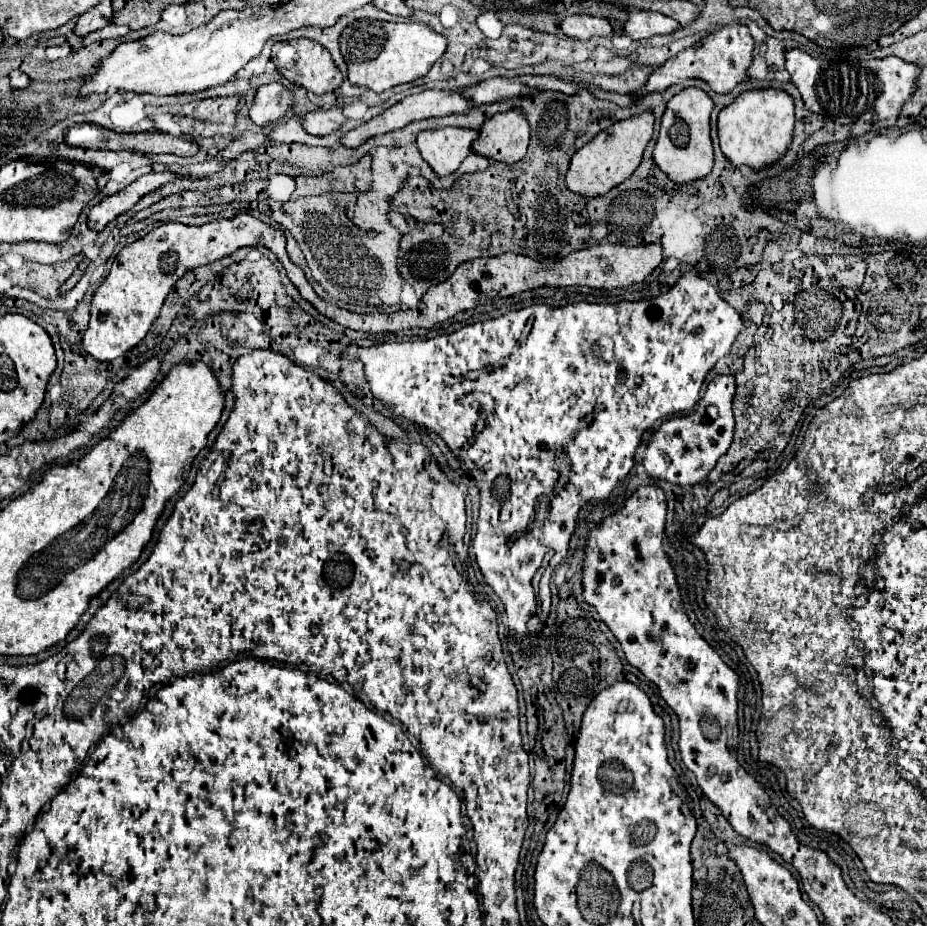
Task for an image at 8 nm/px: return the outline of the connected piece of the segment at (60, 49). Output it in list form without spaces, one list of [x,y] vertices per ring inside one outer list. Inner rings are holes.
[[[64,42],[62,46],[48,46],[48,48],[44,48],[44,56],[46,56],[46,60],[66,58],[70,52],[72,52],[72,48],[70,48],[68,42]]]

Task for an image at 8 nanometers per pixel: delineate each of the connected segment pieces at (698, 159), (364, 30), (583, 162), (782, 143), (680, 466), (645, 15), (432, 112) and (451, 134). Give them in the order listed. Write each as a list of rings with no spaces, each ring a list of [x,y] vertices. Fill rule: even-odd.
[[[686,88],[676,94],[662,116],[660,136],[652,152],[654,164],[676,184],[688,184],[706,178],[712,172],[712,142],[710,142],[710,112],[712,100],[700,88]]]
[[[360,18],[350,22],[340,34],[340,52],[348,66],[350,84],[384,92],[392,86],[424,78],[432,64],[446,52],[446,38],[420,22],[384,22]]]
[[[644,112],[640,116],[622,120],[620,124],[614,124],[608,134],[600,132],[592,142],[588,142],[584,148],[580,148],[570,162],[568,174],[566,174],[566,186],[570,192],[578,192],[580,196],[596,198],[606,192],[610,192],[614,186],[624,182],[632,172],[638,168],[642,154],[646,150],[646,144],[652,138],[652,124],[654,116],[650,112]]]
[[[766,88],[742,92],[734,104],[726,106],[718,116],[718,138],[722,154],[734,166],[762,170],[776,164],[788,150],[794,134],[794,100],[788,92]]]
[[[724,374],[724,376],[716,376],[710,384],[706,394],[702,396],[702,400],[698,402],[696,410],[688,416],[678,416],[678,418],[670,418],[666,422],[662,422],[662,426],[658,430],[652,432],[650,440],[648,440],[648,448],[644,454],[644,468],[646,472],[654,478],[654,480],[668,480],[672,484],[680,484],[680,486],[692,486],[698,484],[718,462],[720,456],[726,454],[730,442],[732,442],[732,434],[734,434],[734,412],[732,412],[732,400],[736,394],[736,380],[734,374]]]
[[[630,10],[630,18],[624,24],[624,32],[634,40],[650,38],[656,34],[672,34],[680,28],[682,26],[674,18],[650,10]]]
[[[424,90],[420,94],[404,98],[402,102],[398,102],[392,108],[384,110],[382,114],[374,116],[372,120],[364,122],[362,126],[358,126],[354,130],[348,130],[340,138],[340,144],[346,146],[346,148],[358,148],[360,144],[364,144],[372,136],[386,134],[386,132],[392,132],[392,130],[400,130],[400,128],[408,126],[410,122],[418,122],[418,120],[426,120],[426,118],[440,118],[440,116],[450,116],[450,114],[466,114],[472,106],[474,106],[474,102],[470,98],[466,98],[466,96],[462,96],[460,92],[454,92],[454,90]]]
[[[440,128],[418,134],[418,150],[436,176],[448,176],[458,170],[462,160],[470,154],[472,142],[478,138],[476,130]]]

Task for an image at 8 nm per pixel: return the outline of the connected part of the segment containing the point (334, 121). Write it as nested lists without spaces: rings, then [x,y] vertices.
[[[316,108],[312,112],[302,114],[302,126],[308,134],[314,136],[326,136],[332,134],[336,128],[340,128],[340,124],[344,124],[346,118],[342,116],[340,108]]]

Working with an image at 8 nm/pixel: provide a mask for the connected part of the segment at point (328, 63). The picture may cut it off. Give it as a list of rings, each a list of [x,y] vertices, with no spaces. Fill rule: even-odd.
[[[298,38],[298,40],[288,40],[288,42],[274,42],[274,46],[272,46],[272,62],[276,64],[278,72],[286,80],[290,80],[290,82],[294,82],[298,86],[304,86],[308,92],[314,92],[314,94],[334,92],[342,84],[342,74],[334,66],[334,60],[330,56],[330,52],[326,48],[322,48],[314,40]]]

